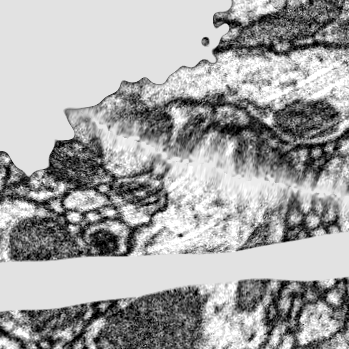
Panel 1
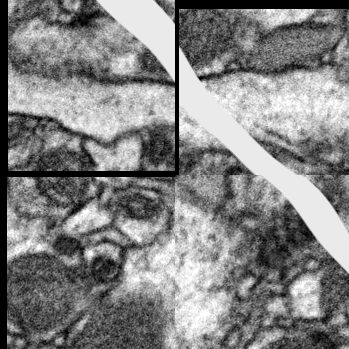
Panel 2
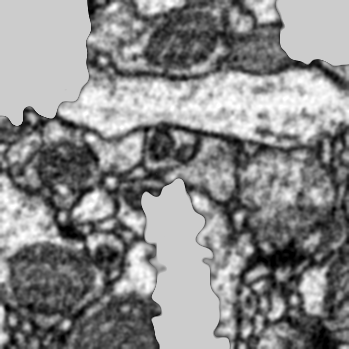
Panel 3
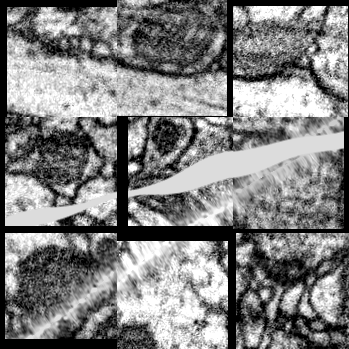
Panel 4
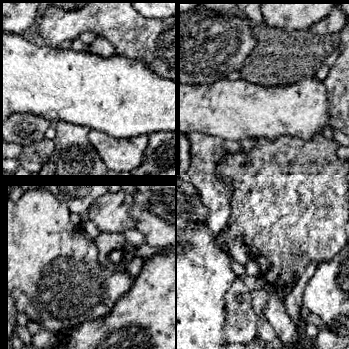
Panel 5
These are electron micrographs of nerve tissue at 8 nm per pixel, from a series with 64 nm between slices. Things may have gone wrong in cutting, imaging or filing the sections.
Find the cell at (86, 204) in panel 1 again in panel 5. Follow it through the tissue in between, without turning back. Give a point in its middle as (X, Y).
(110, 212)

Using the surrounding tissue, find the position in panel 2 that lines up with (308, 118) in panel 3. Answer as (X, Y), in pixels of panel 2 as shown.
(316, 123)

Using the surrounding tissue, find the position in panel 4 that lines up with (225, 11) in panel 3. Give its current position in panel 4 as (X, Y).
(213, 10)

